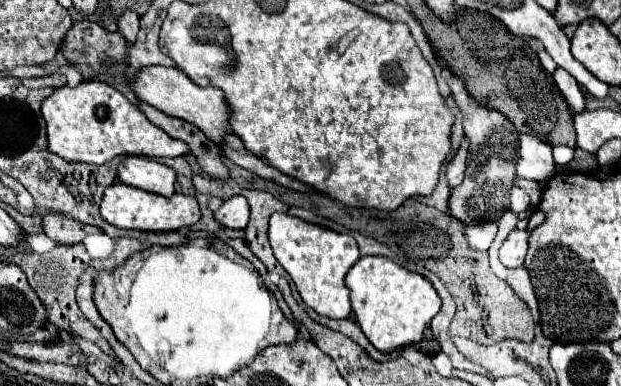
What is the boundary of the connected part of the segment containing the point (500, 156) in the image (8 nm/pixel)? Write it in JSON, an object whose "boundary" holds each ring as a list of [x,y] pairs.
{"boundary":[[[450,77],[448,85],[452,89],[452,97],[464,115],[464,133],[470,143],[468,151],[468,167],[462,185],[452,189],[450,195],[450,215],[466,225],[474,225],[480,221],[496,221],[510,209],[510,189],[516,179],[516,153],[518,131],[514,125],[498,111],[488,109],[472,101],[464,83],[458,77]]]}

